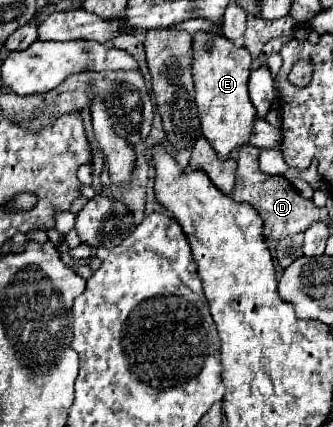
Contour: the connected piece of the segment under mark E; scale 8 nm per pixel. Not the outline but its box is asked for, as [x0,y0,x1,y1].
[192,31,256,159]

